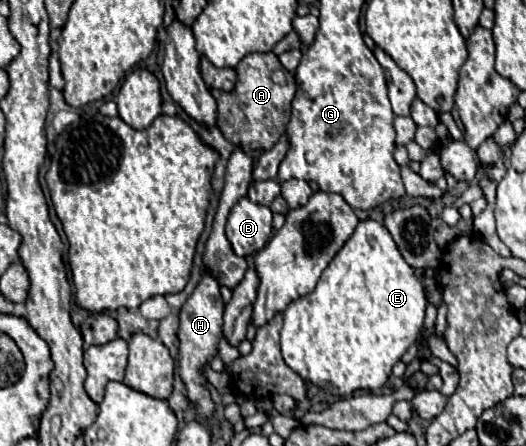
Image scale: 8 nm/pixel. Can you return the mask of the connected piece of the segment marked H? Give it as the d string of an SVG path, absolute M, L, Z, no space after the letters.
M210 272L202 274L202 282L196 286L192 296L186 300L180 312L180 330L178 330L178 340L180 340L180 372L182 380L188 388L188 398L190 402L196 404L198 412L202 418L212 416L214 404L210 400L208 390L204 388L206 378L204 378L204 364L212 360L212 356L218 352L218 340L222 336L222 312L224 312L224 302L220 296L220 284Z

